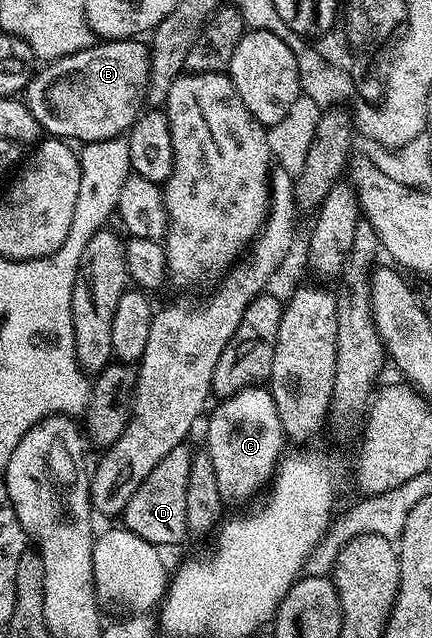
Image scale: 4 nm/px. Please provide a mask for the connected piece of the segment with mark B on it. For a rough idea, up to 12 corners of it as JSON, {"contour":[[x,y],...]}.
{"contour":[[100,40],[41,65],[22,101],[80,144],[127,135],[150,50]]}

